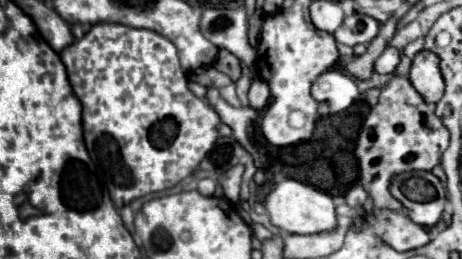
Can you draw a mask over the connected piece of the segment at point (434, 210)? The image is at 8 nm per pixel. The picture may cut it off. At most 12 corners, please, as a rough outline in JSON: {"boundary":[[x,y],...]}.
{"boundary":[[392,184],[392,194],[404,204],[408,218],[432,228],[444,212],[444,198],[412,202]]}

